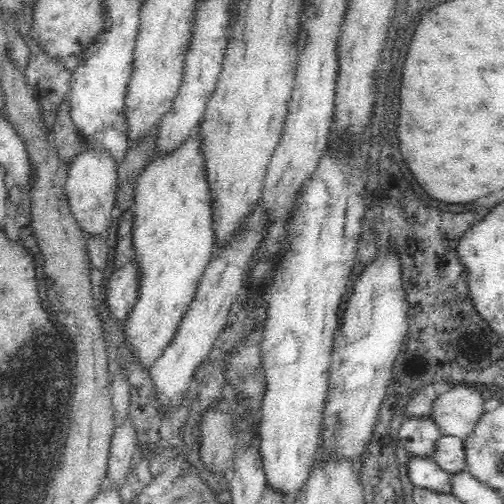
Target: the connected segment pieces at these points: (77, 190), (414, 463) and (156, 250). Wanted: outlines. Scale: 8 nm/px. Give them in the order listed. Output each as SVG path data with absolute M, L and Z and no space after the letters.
M86 149L84 154L76 158L67 172L67 197L71 214L87 238L100 240L108 234L112 226L112 210L116 206L118 193L117 166L108 155L100 150Z
M429 457L412 458L408 462L407 474L416 487L427 488L444 494L452 494L452 473L442 470Z
M199 124L198 128L194 132L190 133L183 141L180 146L172 149L172 152L168 154L158 154L154 158L150 158L150 162L146 166L142 167L138 178L136 178L135 185L135 202L134 202L134 229L132 230L132 235L134 235L134 259L140 263L139 276L141 278L141 286L138 302L132 312L130 312L128 319L126 319L126 337L130 339L130 349L136 357L140 357L140 361L148 363L148 365L153 364L153 362L160 356L163 348L172 340L175 330L178 328L181 318L184 313L188 310L192 299L195 298L196 290L199 286L202 275L206 270L207 264L211 259L211 254L215 250L216 235L214 235L215 230L215 214L213 214L213 204L214 197L212 197L212 188L209 184L209 177L207 172L207 154L203 147L205 146L204 137L202 137L202 131L200 131Z

